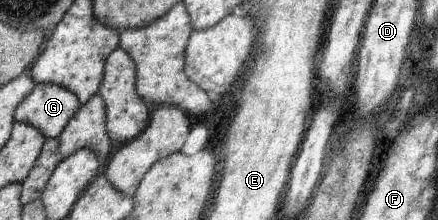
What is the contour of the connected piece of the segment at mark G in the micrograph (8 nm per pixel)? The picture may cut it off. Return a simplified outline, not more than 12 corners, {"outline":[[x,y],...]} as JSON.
{"outline":[[38,84],[16,120],[60,138],[82,103],[55,84]]}

